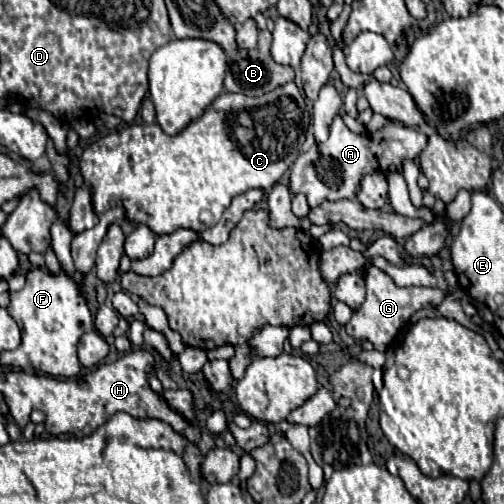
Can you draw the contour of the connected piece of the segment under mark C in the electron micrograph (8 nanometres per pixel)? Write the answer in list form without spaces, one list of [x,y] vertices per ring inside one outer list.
[[[294,82],[274,88],[260,98],[224,92],[198,120],[190,122],[176,136],[164,134],[158,124],[130,124],[112,130],[84,150],[80,170],[92,190],[92,202],[98,214],[114,206],[124,206],[130,220],[136,224],[148,224],[156,234],[168,234],[178,228],[200,232],[208,228],[198,218],[202,210],[210,210],[216,224],[234,196],[252,188],[268,190],[280,180],[288,166],[298,158],[300,146],[306,138],[308,122],[310,114],[306,108],[306,98],[300,94]]]

